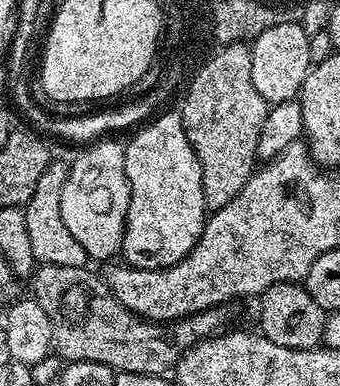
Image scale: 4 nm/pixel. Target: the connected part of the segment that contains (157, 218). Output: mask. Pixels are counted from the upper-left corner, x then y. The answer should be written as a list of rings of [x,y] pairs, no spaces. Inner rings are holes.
[[[159,113],[138,131],[139,134],[131,142],[125,143],[130,203],[120,254],[121,257],[126,257],[123,258],[125,265],[133,266],[135,270],[163,270],[174,266],[192,253],[194,247],[198,245],[202,229],[206,226],[208,211],[204,204],[202,169],[180,116]]]

